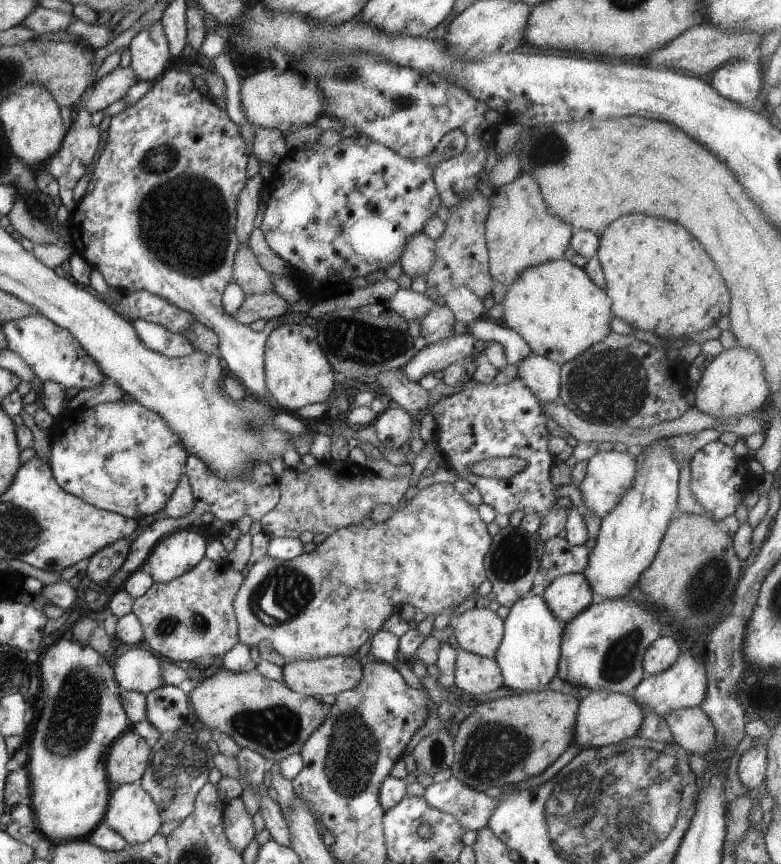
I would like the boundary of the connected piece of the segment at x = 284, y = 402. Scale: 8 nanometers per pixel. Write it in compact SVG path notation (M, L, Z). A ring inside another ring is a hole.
M288 323L274 329L265 342L265 381L275 406L292 412L315 402L333 399L340 386L334 369L317 341L318 331L309 325Z

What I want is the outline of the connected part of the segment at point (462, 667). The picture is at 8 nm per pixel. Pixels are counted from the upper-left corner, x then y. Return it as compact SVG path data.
M461 651L457 652L455 665L455 686L459 692L480 696L504 685L502 671L495 658Z

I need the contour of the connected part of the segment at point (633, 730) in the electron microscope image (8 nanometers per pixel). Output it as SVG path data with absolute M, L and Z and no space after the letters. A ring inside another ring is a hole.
M591 690L580 695L571 745L580 750L618 745L636 736L644 720L642 707L629 695Z

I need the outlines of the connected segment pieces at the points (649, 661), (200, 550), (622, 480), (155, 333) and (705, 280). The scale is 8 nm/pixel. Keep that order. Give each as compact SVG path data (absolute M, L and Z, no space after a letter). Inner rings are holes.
M660 635L644 653L643 671L647 675L660 674L676 662L680 646L672 636Z
M180 528L166 535L152 549L145 569L155 582L170 582L196 566L205 557L207 545L200 534Z
M599 451L589 458L584 480L579 484L584 506L592 515L603 519L616 505L621 496L633 485L636 476L637 464L629 453Z
M134 319L132 323L140 340L149 349L166 355L168 358L185 357L195 350L185 333L173 333L161 324L151 323L144 319Z
M642 214L622 216L600 233L596 255L605 274L604 289L612 300L613 313L635 330L642 329L664 339L670 336L677 340L709 329L730 312L731 294L725 278L706 254L704 246L676 222Z

